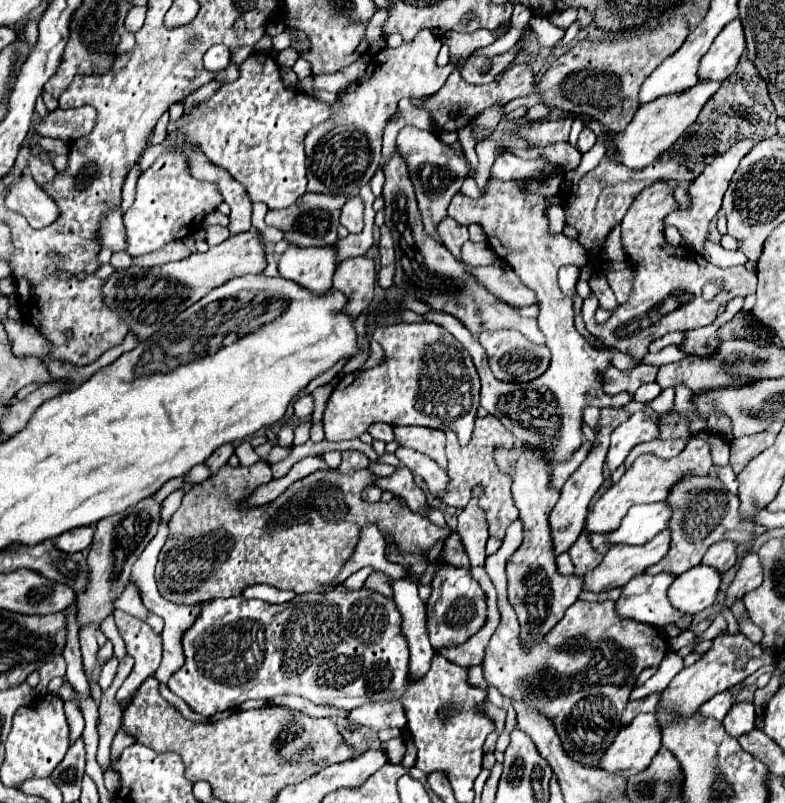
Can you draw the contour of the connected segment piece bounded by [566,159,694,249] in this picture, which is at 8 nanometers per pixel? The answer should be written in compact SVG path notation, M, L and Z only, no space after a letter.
M602 159L598 163L598 167L594 167L592 171L588 171L580 183L578 183L578 191L574 201L566 207L566 223L572 225L578 231L578 241L584 249L594 249L594 247L602 247L606 235L610 233L610 229L624 219L628 207L632 205L632 201L636 199L638 191L642 191L644 187L656 183L656 181L668 181L668 179L676 179L676 181L692 181L694 175L678 163L672 161L654 161L652 165L646 167L646 171L632 171L620 163L612 163L610 159Z

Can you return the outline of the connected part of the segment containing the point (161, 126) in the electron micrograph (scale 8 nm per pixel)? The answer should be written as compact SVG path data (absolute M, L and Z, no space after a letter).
M166 111L163 113L163 115L160 117L160 119L157 121L155 125L155 132L152 138L152 142L150 143L151 146L157 145L162 143L166 136L167 136L167 125L170 121L170 115L169 112Z

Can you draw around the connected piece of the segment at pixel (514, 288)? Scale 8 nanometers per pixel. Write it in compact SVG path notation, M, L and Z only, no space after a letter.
M466 265L466 269L484 285L488 287L490 293L494 293L496 297L500 297L506 303L512 303L516 307L524 307L524 305L536 305L536 293L532 289L528 289L526 285L522 285L522 281L516 277L516 273L512 269L498 269L498 267L470 267Z

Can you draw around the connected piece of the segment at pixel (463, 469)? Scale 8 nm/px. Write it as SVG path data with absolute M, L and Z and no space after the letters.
M486 415L484 419L476 419L472 441L466 447L458 445L458 439L452 431L446 433L446 457L448 457L448 471L446 473L450 477L450 483L448 483L446 493L440 497L440 501L446 505L454 505L454 507L466 507L466 503L472 497L472 487L482 485L480 507L486 511L490 535L500 537L500 539L504 537L506 527L518 519L518 511L516 511L512 495L510 495L510 479L494 463L494 451L496 451L496 447L512 447L514 441L516 439L510 435L510 431L494 415Z

